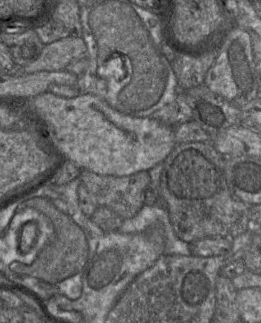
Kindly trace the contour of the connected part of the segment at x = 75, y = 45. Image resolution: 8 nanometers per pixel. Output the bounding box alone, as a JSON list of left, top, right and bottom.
[18,35,87,73]

